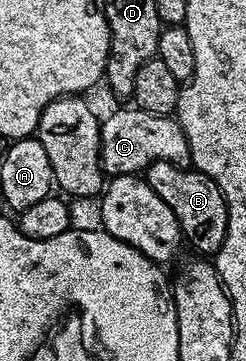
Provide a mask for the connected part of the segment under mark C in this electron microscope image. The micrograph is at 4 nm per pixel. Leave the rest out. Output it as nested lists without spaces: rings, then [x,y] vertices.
[[[128,106],[102,117],[99,126],[99,161],[108,177],[134,176],[158,160],[183,166],[190,158],[189,142],[178,120],[171,116],[149,114]]]

